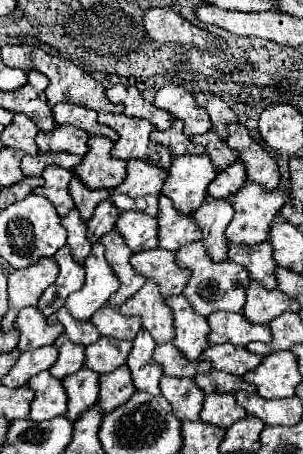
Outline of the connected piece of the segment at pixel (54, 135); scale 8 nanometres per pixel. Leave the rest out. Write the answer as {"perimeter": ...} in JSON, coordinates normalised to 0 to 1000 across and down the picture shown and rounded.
{"perimeter":[[[191,275],[185,284],[158,293],[125,293],[119,297],[125,328],[139,337],[244,337],[244,341],[284,341],[290,333],[290,297],[284,289],[238,280],[238,275]]]}

